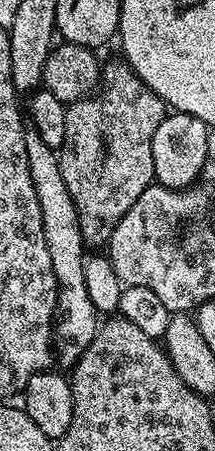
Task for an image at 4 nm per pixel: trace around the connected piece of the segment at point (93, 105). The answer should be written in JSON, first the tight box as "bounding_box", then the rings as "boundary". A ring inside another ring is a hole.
{"bounding_box":[57,57,167,248],"boundary":[[[118,57],[111,63],[101,64],[100,90],[97,94],[67,106],[64,113],[64,141],[57,148],[58,164],[60,177],[64,177],[64,185],[68,187],[76,207],[82,241],[87,248],[105,248],[124,213],[136,205],[136,197],[140,197],[140,193],[144,193],[144,189],[155,182],[152,133],[156,133],[156,125],[160,125],[167,114],[166,102],[140,79],[127,62]]]}

